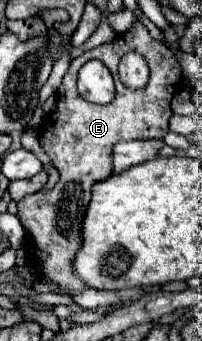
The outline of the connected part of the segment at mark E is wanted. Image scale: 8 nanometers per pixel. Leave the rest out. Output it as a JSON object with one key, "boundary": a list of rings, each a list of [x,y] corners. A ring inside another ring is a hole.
{"boundary":[[[135,20],[133,26],[123,34],[127,34],[127,38],[115,38],[115,42],[101,44],[71,62],[57,92],[57,104],[51,112],[53,118],[51,114],[45,116],[41,132],[41,148],[59,170],[59,182],[49,192],[39,192],[33,198],[25,198],[17,204],[19,220],[31,232],[39,250],[37,256],[43,262],[43,274],[61,290],[79,292],[87,288],[79,278],[75,278],[71,264],[81,246],[81,222],[91,200],[91,186],[111,174],[111,150],[115,142],[163,138],[169,132],[167,124],[173,114],[169,102],[183,76],[181,66],[177,58],[173,58],[171,50],[155,40],[139,20]],[[131,50],[141,52],[151,68],[151,78],[145,90],[125,88],[117,76],[117,64],[121,56]],[[91,58],[101,60],[113,74],[117,94],[111,104],[91,104],[77,92],[77,72]]]}

